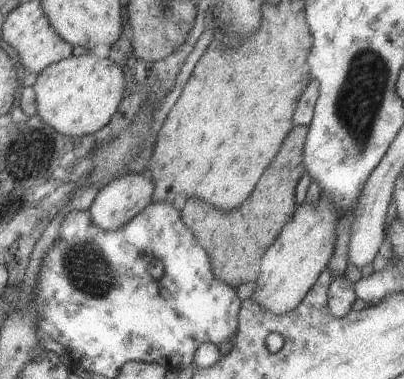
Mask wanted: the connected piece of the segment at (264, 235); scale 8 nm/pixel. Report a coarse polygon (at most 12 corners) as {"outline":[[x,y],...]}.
{"outline":[[295,126],[234,211],[190,199],[186,225],[235,288],[298,208],[308,126]]}

